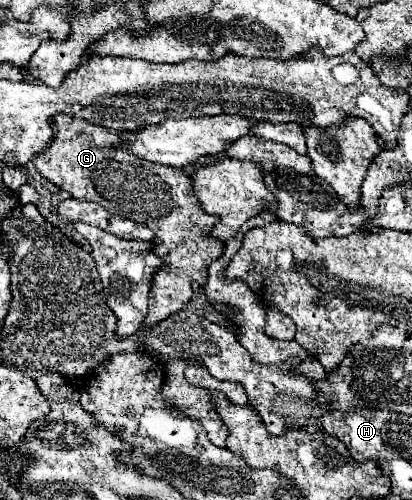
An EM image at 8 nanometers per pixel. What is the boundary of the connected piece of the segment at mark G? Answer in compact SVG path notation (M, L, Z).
M56 115L54 123L56 123L58 131L56 131L52 145L44 153L40 153L32 159L36 171L42 177L46 177L48 181L52 181L54 185L68 191L74 199L96 201L106 209L118 207L118 215L124 215L136 223L146 223L156 233L154 251L160 253L160 257L168 265L164 265L154 275L154 283L152 283L152 291L150 291L150 311L148 311L144 325L152 327L154 323L170 317L172 313L178 313L182 307L186 307L192 301L190 283L196 281L200 287L206 287L208 267L212 261L220 259L220 255L224 251L224 243L218 239L214 241L210 235L210 231L218 222L218 218L209 215L202 209L200 201L196 199L196 195L192 191L192 179L186 173L180 173L180 169L174 169L174 167L144 161L144 159L120 149L120 145L122 145L122 133L120 131L104 129L102 125L88 123L84 119L76 119L76 117L68 117L68 115Z

